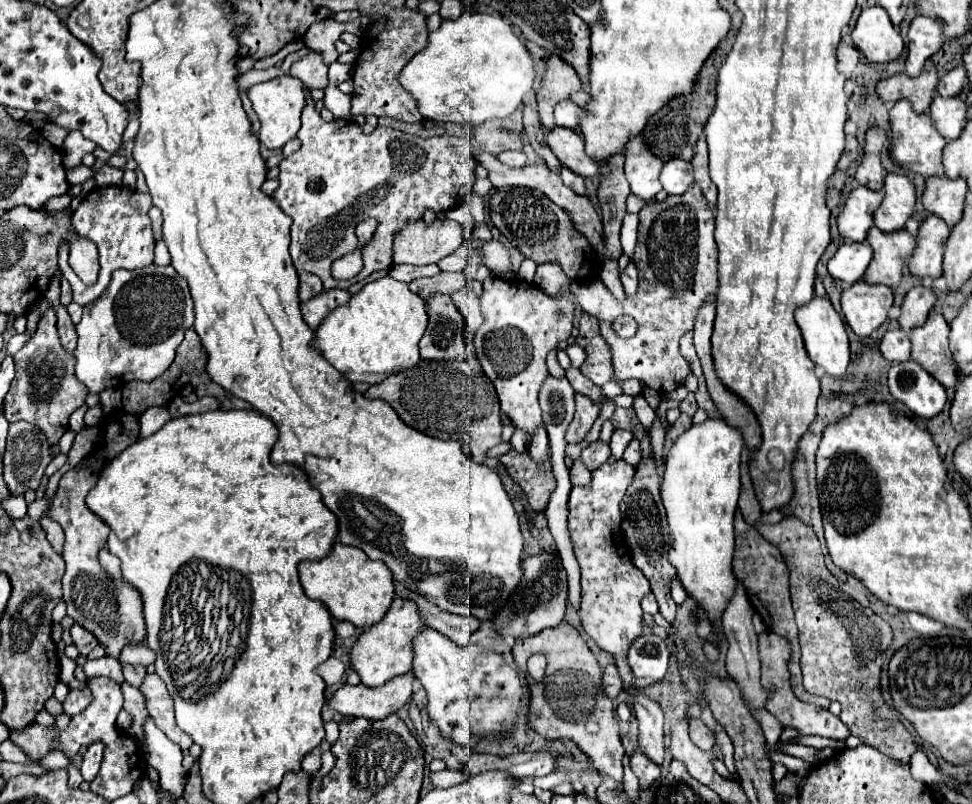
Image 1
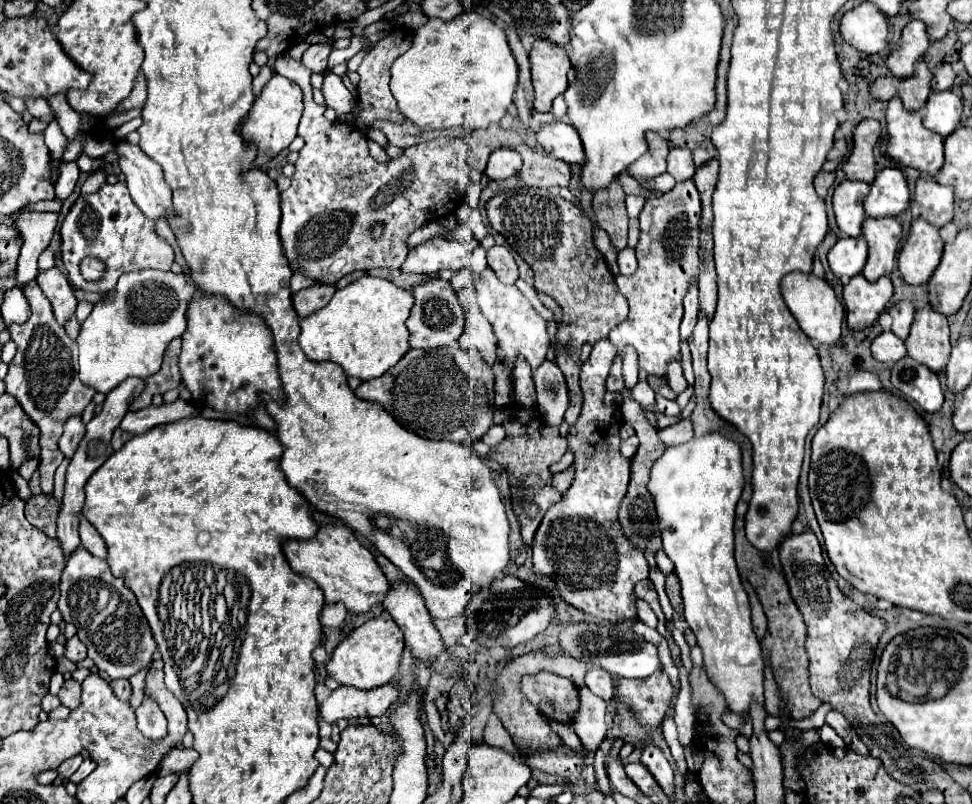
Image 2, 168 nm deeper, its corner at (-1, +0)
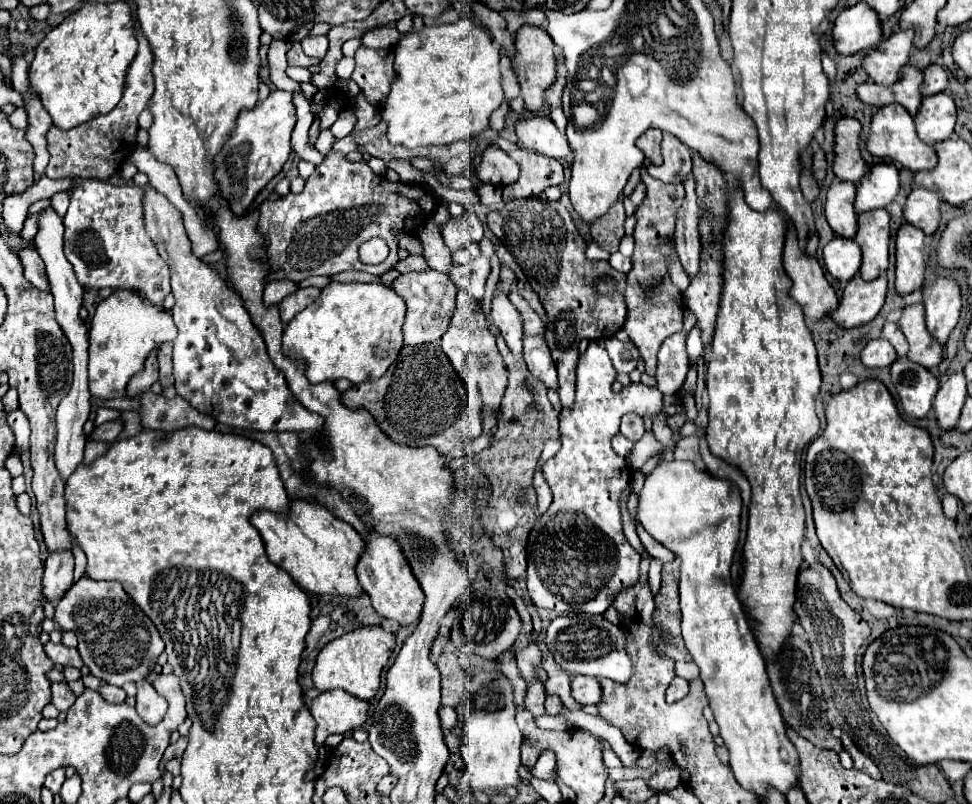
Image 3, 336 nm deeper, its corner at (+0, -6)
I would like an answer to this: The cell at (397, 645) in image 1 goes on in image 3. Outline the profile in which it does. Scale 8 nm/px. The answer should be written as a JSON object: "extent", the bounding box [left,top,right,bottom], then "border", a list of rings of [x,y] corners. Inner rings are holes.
{"extent":[311,625,395,701],"border":[[[381,625],[359,627],[355,631],[349,631],[329,641],[317,655],[317,661],[311,673],[315,689],[317,691],[343,689],[361,701],[369,701],[379,689],[381,671],[387,665],[393,647],[395,647],[395,635],[385,631]]]}

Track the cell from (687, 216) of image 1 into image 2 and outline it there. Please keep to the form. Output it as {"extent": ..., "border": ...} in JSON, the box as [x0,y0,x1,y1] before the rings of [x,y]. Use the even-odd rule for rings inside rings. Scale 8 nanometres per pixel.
{"extent":[606,181,702,393],"border":[[[694,181],[676,183],[676,187],[660,199],[648,199],[640,213],[640,241],[636,245],[638,269],[624,277],[616,275],[618,293],[630,305],[628,319],[616,327],[608,339],[616,347],[616,357],[606,379],[606,391],[622,393],[622,357],[624,349],[632,345],[638,353],[638,367],[648,375],[664,377],[668,363],[680,361],[680,321],[682,321],[682,299],[688,293],[688,285],[698,281],[698,247],[700,247],[700,215],[702,203]]]}

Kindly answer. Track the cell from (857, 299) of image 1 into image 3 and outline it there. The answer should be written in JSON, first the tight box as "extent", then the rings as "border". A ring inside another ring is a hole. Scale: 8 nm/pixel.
{"extent":[829,275,887,329],"border":[[[855,275],[843,289],[839,307],[835,311],[831,311],[829,317],[839,327],[845,327],[845,329],[869,323],[883,307],[885,293],[887,293],[885,275],[881,275],[879,279],[873,279],[873,281],[865,281],[859,275]]]}

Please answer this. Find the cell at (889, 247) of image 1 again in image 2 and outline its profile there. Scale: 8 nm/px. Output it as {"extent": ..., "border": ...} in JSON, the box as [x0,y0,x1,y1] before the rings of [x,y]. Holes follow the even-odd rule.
{"extent":[862,217,902,281],"border":[[[896,217],[884,219],[866,219],[862,233],[868,241],[868,261],[862,275],[868,281],[876,281],[884,275],[890,275],[896,265],[898,245],[902,241],[902,225]]]}

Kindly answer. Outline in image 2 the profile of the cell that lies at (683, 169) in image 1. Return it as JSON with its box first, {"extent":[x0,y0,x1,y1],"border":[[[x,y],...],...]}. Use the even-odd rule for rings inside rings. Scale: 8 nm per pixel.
{"extent":[668,149,696,183],"border":[[[670,149],[668,155],[668,173],[680,183],[686,179],[692,179],[696,171],[696,165],[692,161],[692,155],[688,149]]]}

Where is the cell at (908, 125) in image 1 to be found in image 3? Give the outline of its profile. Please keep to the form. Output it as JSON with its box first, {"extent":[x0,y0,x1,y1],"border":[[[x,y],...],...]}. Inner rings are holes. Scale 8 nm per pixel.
{"extent":[867,105,937,171],"border":[[[887,105],[883,109],[877,109],[871,117],[871,131],[867,137],[867,151],[883,161],[897,161],[909,171],[923,171],[923,169],[933,169],[937,165],[937,155],[931,145],[923,143],[917,137],[913,117],[903,111],[901,105]]]}

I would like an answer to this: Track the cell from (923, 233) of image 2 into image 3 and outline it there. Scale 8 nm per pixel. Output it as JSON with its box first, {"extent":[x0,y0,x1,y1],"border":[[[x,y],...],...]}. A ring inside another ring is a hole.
{"extent":[895,223,925,295],"border":[[[903,223],[895,237],[895,291],[907,295],[915,289],[921,289],[925,277],[925,233],[909,223]]]}

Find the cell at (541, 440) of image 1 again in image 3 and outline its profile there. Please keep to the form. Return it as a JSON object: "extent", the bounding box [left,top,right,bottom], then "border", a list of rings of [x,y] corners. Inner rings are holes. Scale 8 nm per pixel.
{"extent":[491,293,523,357],"border":[[[495,293],[493,295],[493,299],[491,299],[491,317],[493,317],[493,323],[499,327],[503,339],[507,341],[511,353],[521,357],[521,353],[523,353],[523,347],[521,347],[523,323],[521,323],[519,311],[509,301],[509,295],[505,295],[505,293]]]}

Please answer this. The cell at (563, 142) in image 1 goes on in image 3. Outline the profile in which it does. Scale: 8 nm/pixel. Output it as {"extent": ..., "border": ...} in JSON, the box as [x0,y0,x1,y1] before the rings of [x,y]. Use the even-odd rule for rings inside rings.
{"extent":[515,115,571,159],"border":[[[545,115],[525,117],[517,121],[515,133],[519,141],[535,153],[555,157],[555,159],[565,159],[567,155],[571,155],[571,147],[567,145],[565,135]]]}

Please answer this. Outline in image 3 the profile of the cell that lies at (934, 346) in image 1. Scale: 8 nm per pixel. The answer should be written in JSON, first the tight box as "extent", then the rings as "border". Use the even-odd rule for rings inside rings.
{"extent":[897,303,941,369],"border":[[[921,303],[905,305],[901,311],[901,317],[897,321],[899,329],[903,331],[909,353],[907,357],[913,363],[919,363],[927,369],[935,369],[941,363],[941,345],[931,337],[931,333],[925,327],[925,309]]]}

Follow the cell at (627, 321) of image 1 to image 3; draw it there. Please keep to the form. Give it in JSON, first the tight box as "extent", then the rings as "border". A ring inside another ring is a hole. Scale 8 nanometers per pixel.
{"extent":[487,195,627,407],"border":[[[543,195],[509,201],[501,211],[487,215],[487,225],[515,257],[533,291],[539,295],[549,323],[545,331],[557,377],[563,407],[571,407],[575,395],[577,345],[581,339],[607,339],[624,325],[627,307],[623,289],[627,275],[613,271],[607,261],[585,259],[585,241],[577,233],[571,215],[559,201],[547,201]]]}

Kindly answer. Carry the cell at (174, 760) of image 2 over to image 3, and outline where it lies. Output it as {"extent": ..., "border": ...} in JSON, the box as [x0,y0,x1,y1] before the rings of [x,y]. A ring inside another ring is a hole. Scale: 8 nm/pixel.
{"extent":[165,737,187,761],"border":[[[179,737],[175,743],[171,743],[165,751],[165,761],[173,759],[173,757],[181,757],[185,753],[185,747],[187,747],[187,737]]]}

